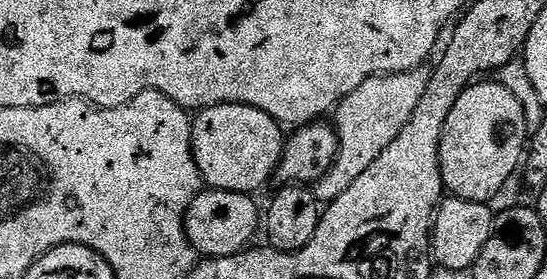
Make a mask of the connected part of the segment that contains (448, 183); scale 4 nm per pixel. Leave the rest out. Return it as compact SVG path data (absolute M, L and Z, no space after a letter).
M474 82L463 94L459 94L459 102L455 102L455 106L451 106L451 114L447 114L447 122L441 135L441 177L445 188L453 191L450 193L456 199L489 202L512 178L513 171L522 167L523 157L527 152L527 125L523 108L515 94L511 94L499 82L481 83L485 82Z

